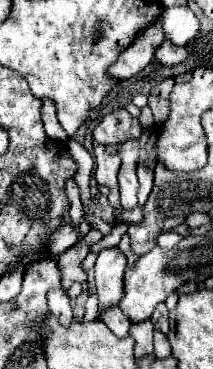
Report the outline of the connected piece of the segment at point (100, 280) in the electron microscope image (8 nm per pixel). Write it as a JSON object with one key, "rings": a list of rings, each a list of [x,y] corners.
{"rings":[[[105,248],[99,252],[99,258],[95,262],[95,288],[97,288],[97,298],[99,298],[99,320],[103,318],[103,314],[111,308],[117,306],[121,296],[123,296],[123,272],[127,268],[127,258],[121,250],[117,248]]]}

